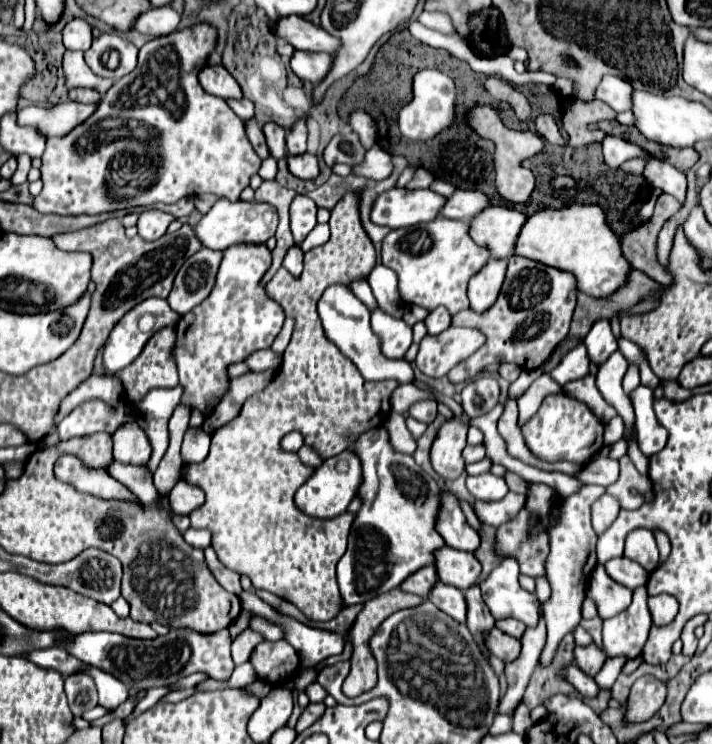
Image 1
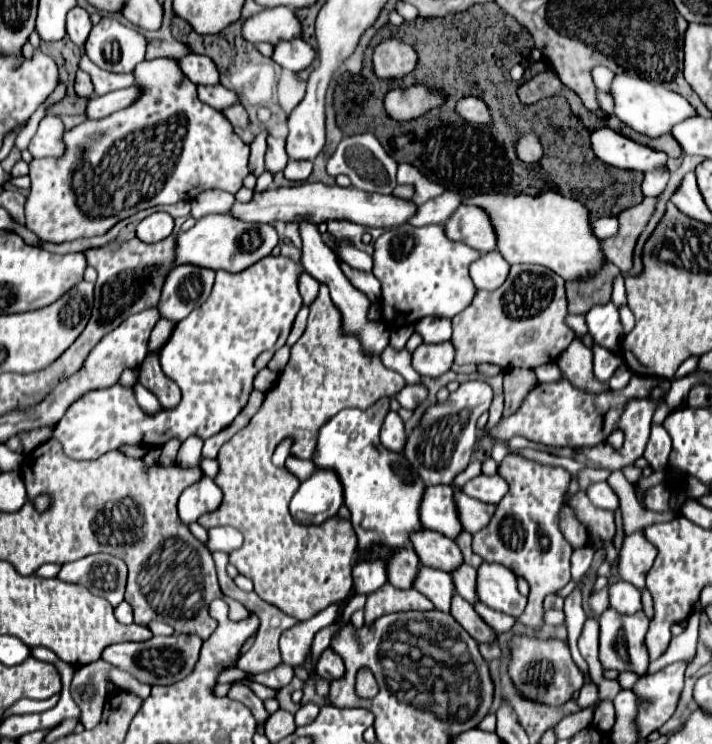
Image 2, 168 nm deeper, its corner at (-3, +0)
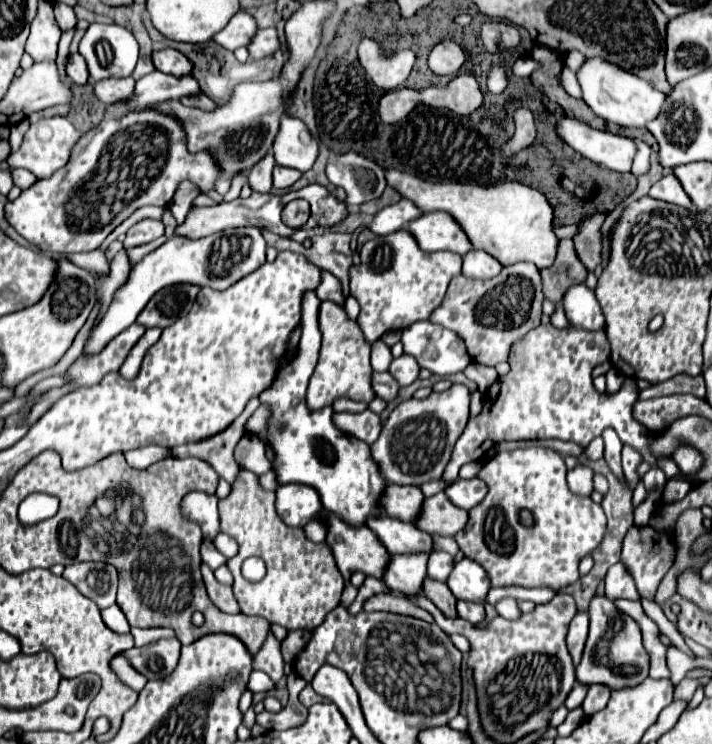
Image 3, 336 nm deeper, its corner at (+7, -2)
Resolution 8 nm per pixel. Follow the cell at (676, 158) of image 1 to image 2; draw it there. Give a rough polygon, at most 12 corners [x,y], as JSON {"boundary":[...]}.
{"boundary":[[663,135],[649,139],[647,147],[667,153],[669,157],[681,157],[683,149],[675,137]]}

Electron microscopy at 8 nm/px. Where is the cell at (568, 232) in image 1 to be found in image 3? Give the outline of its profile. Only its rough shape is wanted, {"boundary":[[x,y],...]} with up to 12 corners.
{"boundary":[[385,169],[423,213],[447,211],[501,265],[549,267],[553,209],[533,187],[429,183]]}

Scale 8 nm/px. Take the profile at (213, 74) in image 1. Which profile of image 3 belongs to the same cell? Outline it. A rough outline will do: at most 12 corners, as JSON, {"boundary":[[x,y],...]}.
{"boundary":[[177,49],[153,51],[157,71],[191,73],[191,61]]}

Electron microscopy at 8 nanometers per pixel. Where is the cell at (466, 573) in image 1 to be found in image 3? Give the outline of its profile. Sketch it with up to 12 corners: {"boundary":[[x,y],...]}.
{"boundary":[[387,515],[365,523],[393,553],[431,553],[429,533]]}

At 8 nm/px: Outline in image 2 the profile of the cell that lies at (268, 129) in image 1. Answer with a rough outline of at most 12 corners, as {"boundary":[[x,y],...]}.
{"boundary":[[267,137],[265,169],[283,171],[287,165],[285,139]]}

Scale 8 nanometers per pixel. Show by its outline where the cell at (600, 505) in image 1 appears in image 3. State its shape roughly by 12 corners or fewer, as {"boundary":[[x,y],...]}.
{"boundary":[[575,465],[567,485],[577,495],[591,495],[593,469]]}

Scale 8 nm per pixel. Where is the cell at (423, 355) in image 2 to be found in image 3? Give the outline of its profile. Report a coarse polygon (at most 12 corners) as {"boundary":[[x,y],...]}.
{"boundary":[[401,355],[387,371],[401,387],[417,379],[419,365],[413,357]]}

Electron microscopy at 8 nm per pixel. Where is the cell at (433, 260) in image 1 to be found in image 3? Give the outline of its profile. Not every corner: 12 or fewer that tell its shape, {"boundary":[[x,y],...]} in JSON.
{"boundary":[[405,229],[349,267],[367,343],[429,319],[461,255]]}

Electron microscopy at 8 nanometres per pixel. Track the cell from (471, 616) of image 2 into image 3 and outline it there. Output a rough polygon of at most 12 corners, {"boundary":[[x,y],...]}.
{"boundary":[[425,577],[423,595],[445,615],[457,617],[455,597],[441,581]]}

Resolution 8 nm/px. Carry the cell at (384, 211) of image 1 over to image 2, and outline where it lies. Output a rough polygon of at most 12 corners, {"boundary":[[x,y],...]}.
{"boundary":[[305,183],[235,203],[243,221],[349,219],[391,229],[411,199]]}

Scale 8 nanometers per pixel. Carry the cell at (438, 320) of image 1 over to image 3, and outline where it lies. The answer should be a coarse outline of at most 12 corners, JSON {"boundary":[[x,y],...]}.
{"boundary":[[431,321],[403,329],[403,351],[433,375],[471,363],[459,335]]}

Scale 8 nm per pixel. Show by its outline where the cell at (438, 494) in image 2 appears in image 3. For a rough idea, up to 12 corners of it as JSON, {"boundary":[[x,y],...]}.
{"boundary":[[387,485],[381,509],[413,523],[423,493],[419,487]]}

